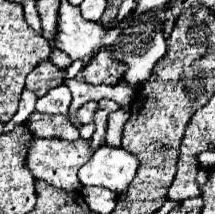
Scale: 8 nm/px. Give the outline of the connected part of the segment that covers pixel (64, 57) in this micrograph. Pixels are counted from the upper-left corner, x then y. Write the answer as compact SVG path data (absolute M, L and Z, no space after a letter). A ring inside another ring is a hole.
M57 47L51 51L51 55L49 55L49 61L53 63L53 65L57 65L57 67L69 67L73 61L69 59L69 55L65 53L65 51L59 51Z

